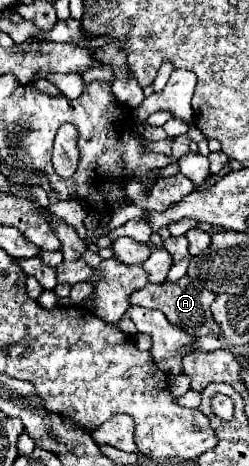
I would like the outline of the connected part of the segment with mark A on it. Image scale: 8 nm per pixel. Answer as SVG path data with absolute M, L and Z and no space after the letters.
M188 276L180 278L174 284L152 284L148 282L144 288L134 290L130 294L130 304L140 304L144 308L156 308L162 310L166 314L166 318L176 324L180 330L184 330L188 336L208 336L208 334L222 334L220 326L216 324L212 312L210 312L210 304L214 302L216 294L208 292L204 288L200 288L200 284L196 280L188 280Z

